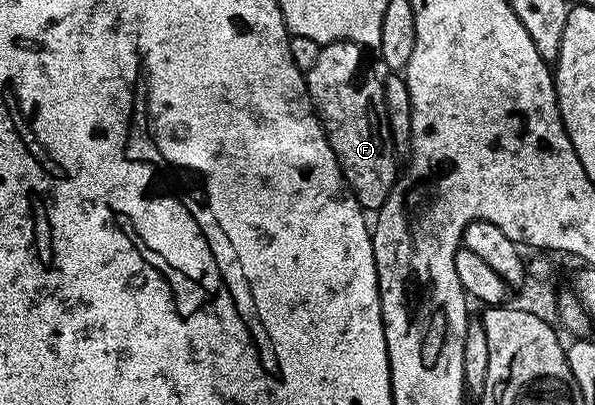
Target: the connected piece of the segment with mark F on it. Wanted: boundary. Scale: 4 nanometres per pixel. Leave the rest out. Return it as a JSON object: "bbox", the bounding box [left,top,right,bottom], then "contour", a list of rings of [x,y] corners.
{"bbox":[305,42,399,212],"contour":[[[326,42],[315,54],[315,68],[305,74],[305,84],[309,88],[309,96],[324,125],[325,135],[329,138],[331,148],[335,152],[345,180],[350,190],[357,197],[362,210],[376,212],[387,200],[399,182],[397,147],[393,145],[393,129],[389,126],[389,109],[385,99],[385,83],[371,67],[365,63],[366,51],[354,42]]]}

